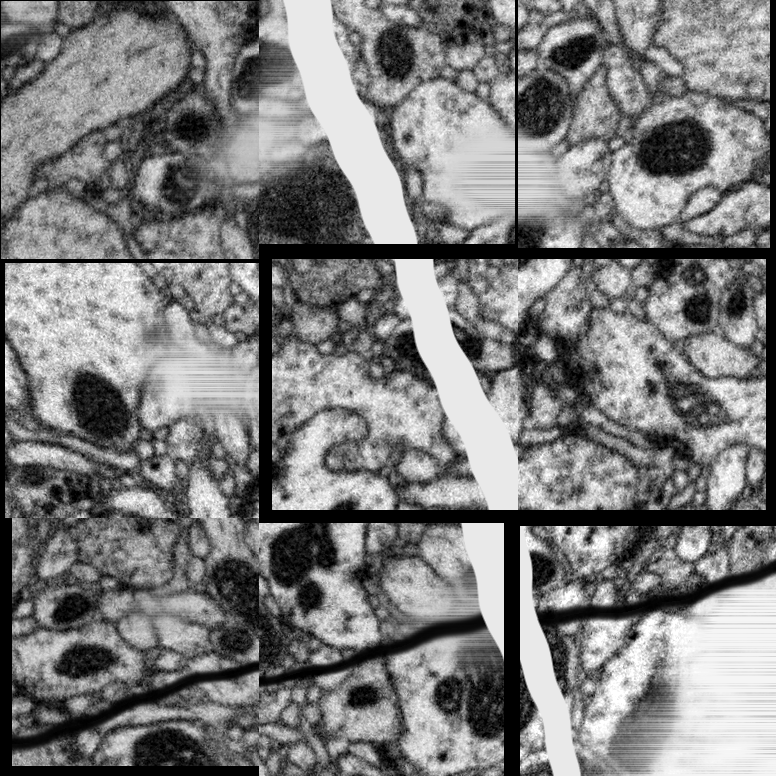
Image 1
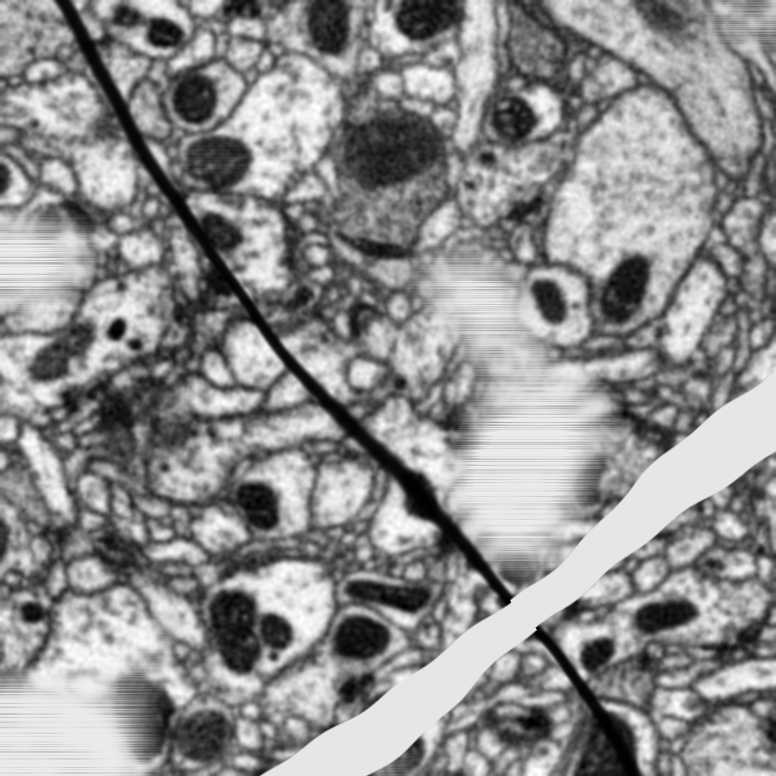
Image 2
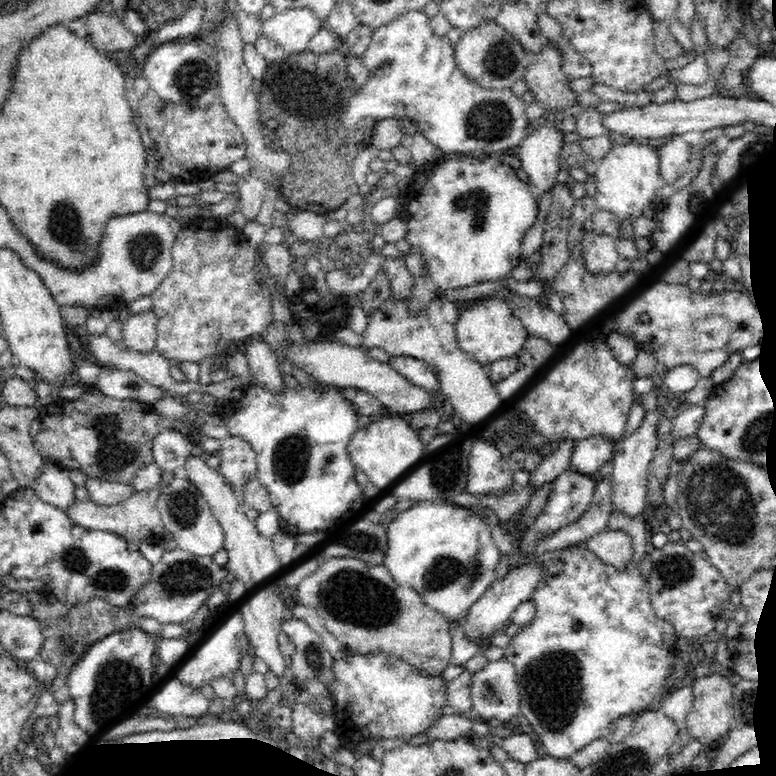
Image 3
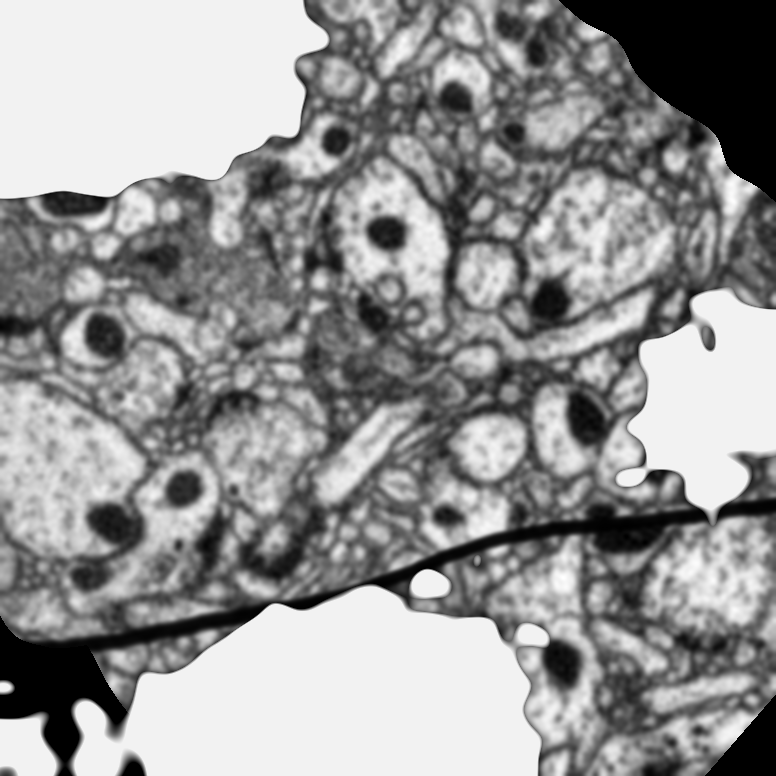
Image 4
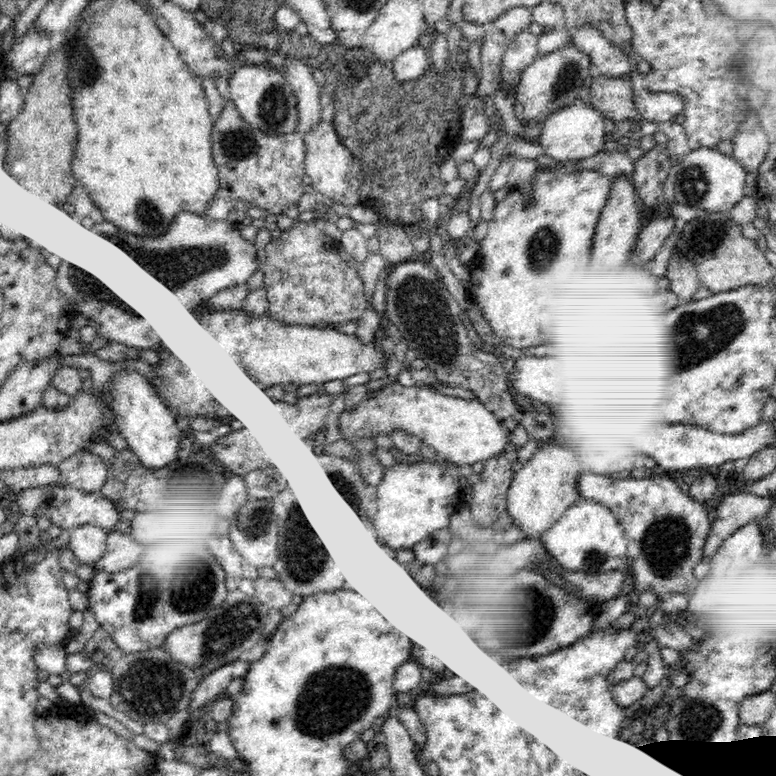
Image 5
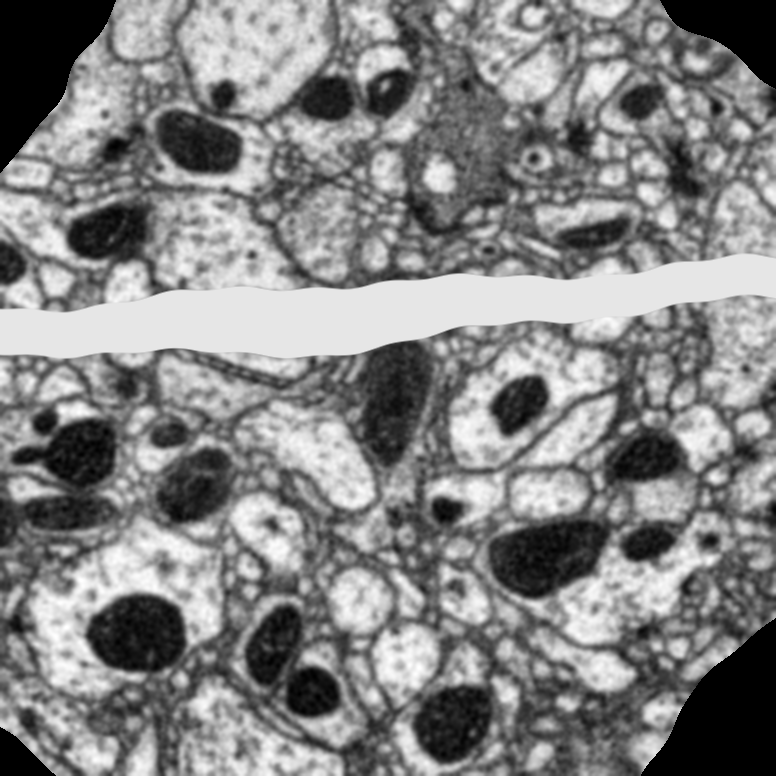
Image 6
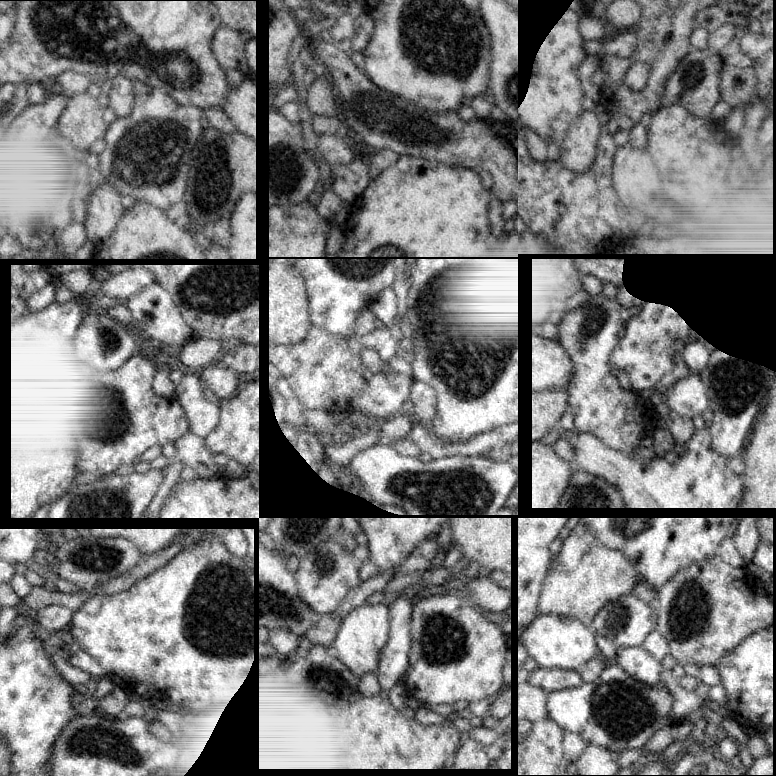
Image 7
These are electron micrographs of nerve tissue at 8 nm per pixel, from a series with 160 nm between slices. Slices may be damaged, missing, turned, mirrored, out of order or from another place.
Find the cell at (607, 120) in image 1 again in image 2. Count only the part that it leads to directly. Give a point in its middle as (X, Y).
(143, 116)

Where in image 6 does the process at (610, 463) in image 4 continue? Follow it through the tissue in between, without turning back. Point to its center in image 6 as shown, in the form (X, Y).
(404, 659)

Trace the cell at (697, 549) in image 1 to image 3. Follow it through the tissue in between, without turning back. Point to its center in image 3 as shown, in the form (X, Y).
(588, 456)

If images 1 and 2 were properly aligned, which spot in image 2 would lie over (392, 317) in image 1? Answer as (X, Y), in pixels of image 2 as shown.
(323, 266)

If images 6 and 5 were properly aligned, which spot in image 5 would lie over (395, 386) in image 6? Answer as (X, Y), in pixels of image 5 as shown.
(425, 322)

